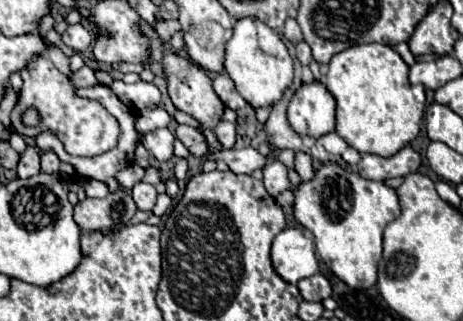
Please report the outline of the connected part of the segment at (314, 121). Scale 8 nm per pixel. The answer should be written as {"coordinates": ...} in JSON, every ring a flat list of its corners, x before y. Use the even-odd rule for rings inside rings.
{"coordinates":[[323,82,303,84,289,102,287,118,299,136,321,138,335,130,335,98]]}

